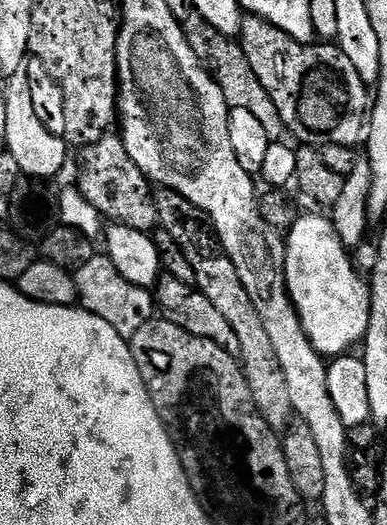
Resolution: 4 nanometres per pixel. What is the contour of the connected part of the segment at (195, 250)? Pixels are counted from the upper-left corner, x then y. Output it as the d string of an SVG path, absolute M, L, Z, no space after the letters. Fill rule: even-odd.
M160 188L155 191L154 197L159 229L170 232L174 244L182 248L182 256L190 260L190 268L194 268L196 277L195 289L202 291L206 300L210 300L210 304L214 304L214 308L218 308L218 312L226 316L230 328L234 328L234 336L238 336L235 347L238 361L244 369L246 384L250 384L250 396L254 396L254 404L262 420L266 420L266 424L270 424L274 431L287 430L294 420L294 411L290 388L286 385L286 375L282 372L278 352L270 341L270 335L266 333L262 316L258 316L258 308L254 308L254 300L250 300L250 292L242 288L242 280L238 280L238 268L234 268L234 260L230 260L230 256L222 248L212 221L178 192Z

